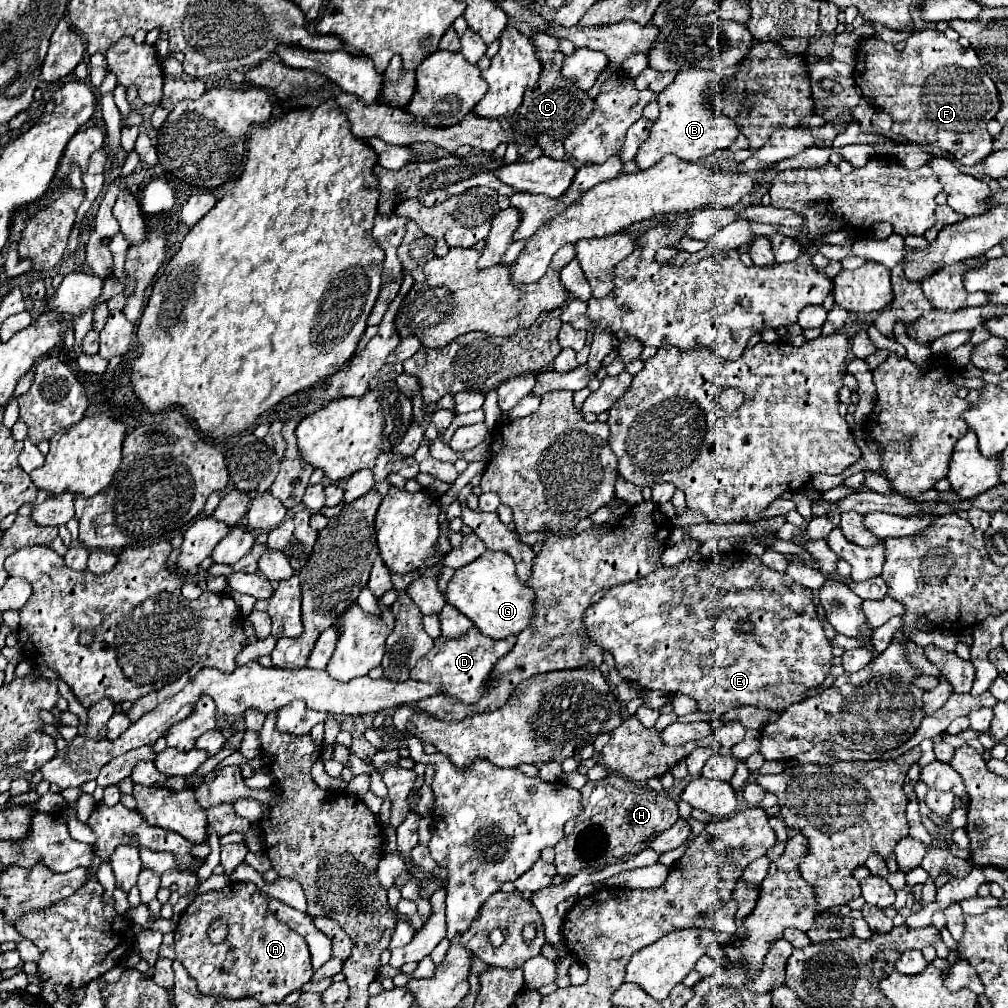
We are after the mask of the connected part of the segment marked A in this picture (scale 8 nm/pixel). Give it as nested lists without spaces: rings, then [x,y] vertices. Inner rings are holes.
[[[229,882],[223,890],[199,894],[179,918],[179,924],[175,928],[175,950],[177,950],[177,960],[181,960],[189,976],[197,980],[197,990],[213,998],[229,998],[229,1000],[257,998],[259,1002],[275,1004],[275,1002],[281,1002],[291,992],[301,990],[303,984],[307,984],[313,976],[307,942],[289,926],[281,924],[269,912],[265,896],[259,892],[259,888],[253,882]],[[227,896],[233,896],[231,908],[229,908],[229,902],[223,904],[223,898],[227,900]],[[215,918],[229,922],[229,938],[221,946],[213,946],[207,938],[207,928]]]

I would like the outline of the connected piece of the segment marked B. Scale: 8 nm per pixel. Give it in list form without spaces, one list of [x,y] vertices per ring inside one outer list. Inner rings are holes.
[[[690,68],[679,72],[669,88],[665,88],[657,104],[661,108],[659,120],[653,124],[649,138],[641,144],[635,162],[639,170],[647,170],[657,164],[665,154],[675,154],[685,162],[697,162],[713,154],[715,150],[729,148],[733,140],[741,134],[733,118],[725,118],[709,106],[709,86],[715,82],[715,72],[704,72],[701,68]]]

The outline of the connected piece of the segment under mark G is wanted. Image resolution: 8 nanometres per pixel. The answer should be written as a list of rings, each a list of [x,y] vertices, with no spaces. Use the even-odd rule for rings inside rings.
[[[487,550],[475,562],[455,572],[447,586],[447,602],[471,618],[481,634],[489,638],[507,638],[509,634],[519,634],[531,624],[535,590],[517,578],[515,562],[509,554]]]

